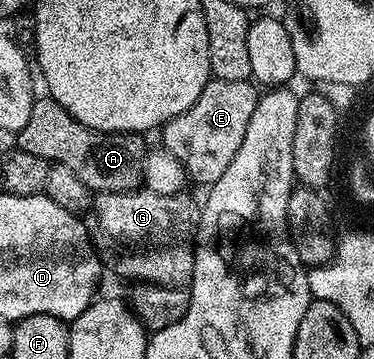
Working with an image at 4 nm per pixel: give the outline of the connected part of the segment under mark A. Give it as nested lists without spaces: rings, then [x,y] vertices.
[[[49,96],[36,97],[32,112],[25,126],[17,133],[18,149],[38,158],[45,158],[52,164],[65,164],[73,171],[73,176],[81,180],[93,192],[125,192],[136,189],[143,177],[141,155],[144,153],[142,137],[134,133],[103,134],[100,130],[90,130],[81,124],[61,104]]]

